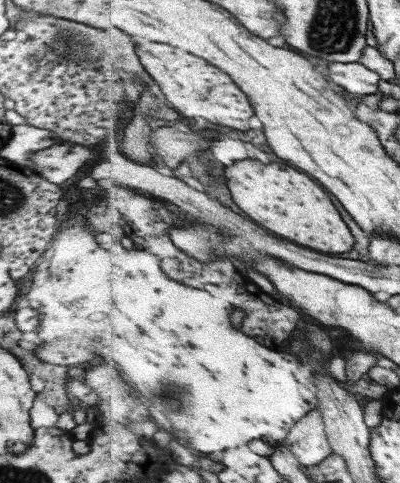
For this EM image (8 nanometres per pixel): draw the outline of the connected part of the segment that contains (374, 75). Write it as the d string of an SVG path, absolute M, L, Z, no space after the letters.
M332 62L329 70L333 82L341 84L353 96L377 94L381 84L381 74L359 62Z

